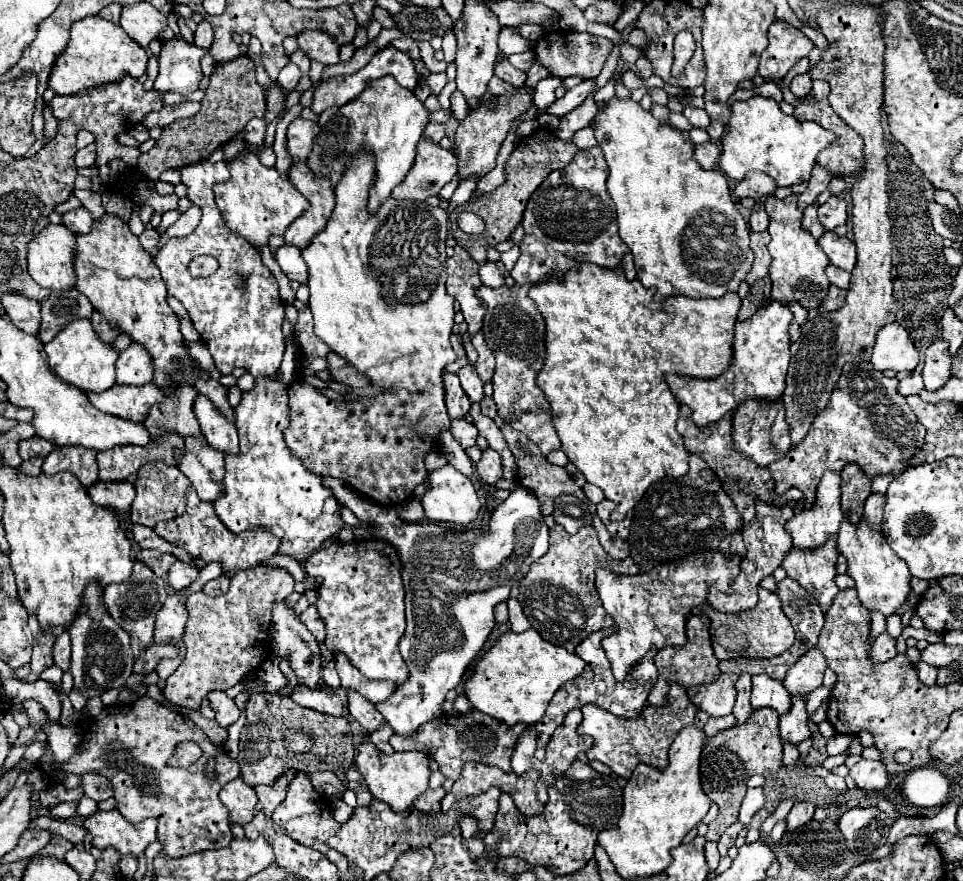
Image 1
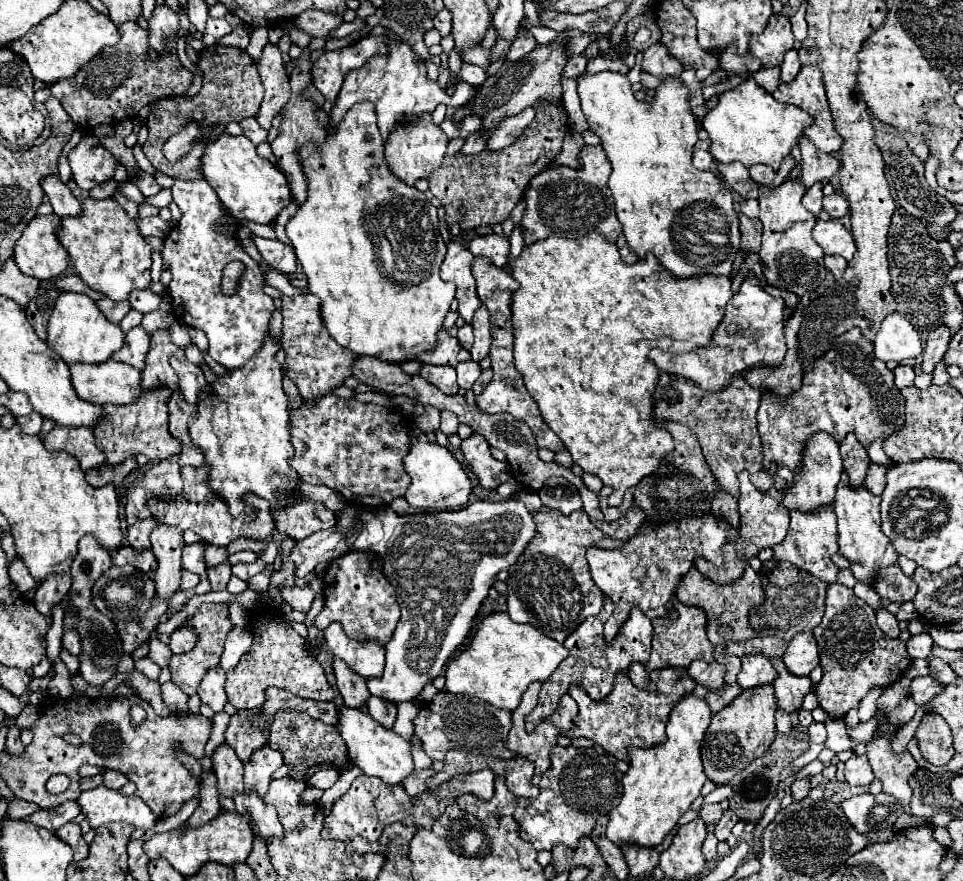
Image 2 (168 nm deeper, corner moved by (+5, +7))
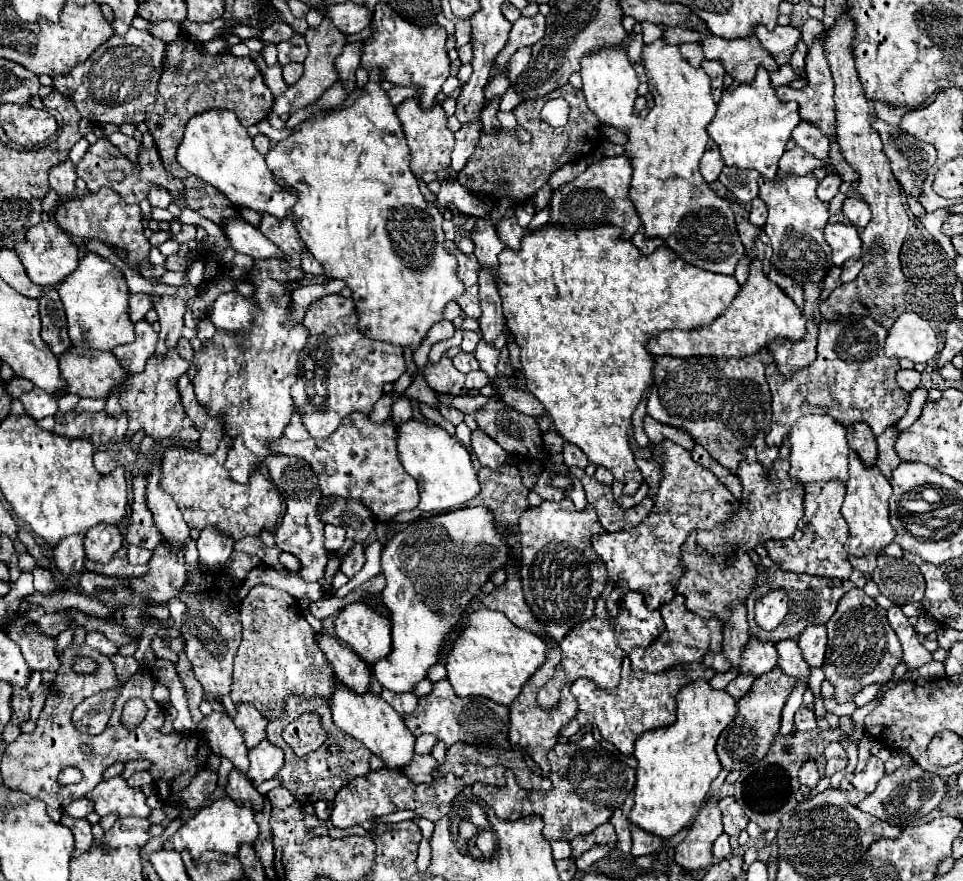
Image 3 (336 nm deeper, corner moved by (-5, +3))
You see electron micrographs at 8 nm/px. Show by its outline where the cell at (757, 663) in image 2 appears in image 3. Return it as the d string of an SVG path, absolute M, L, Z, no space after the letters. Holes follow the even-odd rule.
M750 635L748 643L742 649L742 661L740 661L740 669L742 675L764 675L768 671L772 671L778 663L776 657L776 647L770 641L760 641L756 637Z

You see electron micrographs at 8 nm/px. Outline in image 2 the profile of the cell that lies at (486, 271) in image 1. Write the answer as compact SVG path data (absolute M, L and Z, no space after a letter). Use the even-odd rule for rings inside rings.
M486 235L486 237L476 237L470 241L470 247L474 257L486 257L492 265L502 267L508 261L508 251L510 243L504 237L498 235Z

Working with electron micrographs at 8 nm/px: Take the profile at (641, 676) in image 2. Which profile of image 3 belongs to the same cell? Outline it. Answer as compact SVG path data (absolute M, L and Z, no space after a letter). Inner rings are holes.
M678 593L668 605L662 605L660 613L664 617L666 629L664 629L664 633L660 633L660 637L656 637L656 641L652 641L652 645L648 645L648 649L638 649L638 647L632 649L630 661L632 661L634 669L658 673L658 671L664 671L664 669L680 665L680 663L702 663L702 657L708 651L722 649L722 625L716 623L716 629L714 629L708 621L690 613L684 607L684 599Z

